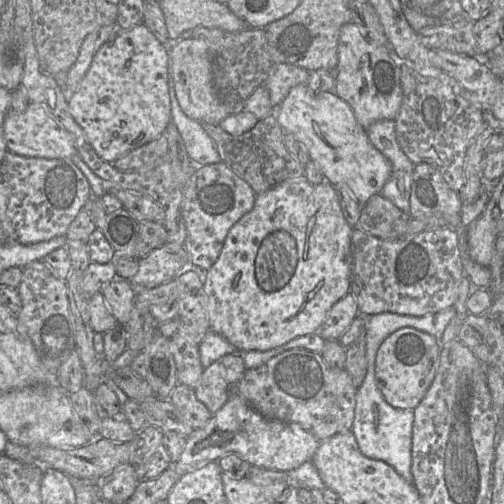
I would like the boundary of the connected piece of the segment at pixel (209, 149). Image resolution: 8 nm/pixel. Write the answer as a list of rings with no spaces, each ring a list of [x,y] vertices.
[[[169,47],[169,72],[168,72],[168,88],[169,88],[169,96],[171,101],[171,121],[176,125],[183,142],[186,147],[187,154],[192,162],[196,166],[204,166],[209,164],[215,164],[218,162],[222,162],[221,157],[217,151],[214,141],[212,138],[207,134],[205,129],[203,128],[202,124],[196,120],[189,118],[181,109],[176,93],[175,93],[175,86],[173,80],[173,71],[171,67],[171,60],[170,60],[170,47]]]

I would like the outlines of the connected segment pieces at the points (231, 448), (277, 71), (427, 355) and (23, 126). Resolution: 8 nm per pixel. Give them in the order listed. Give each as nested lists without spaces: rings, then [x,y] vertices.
[[[234,392],[202,428],[187,437],[179,459],[172,466],[178,475],[193,472],[228,454],[236,454],[252,466],[288,472],[311,461],[320,440],[299,424],[269,419],[261,415],[239,393]]]
[[[273,63],[263,84],[269,91],[273,111],[277,110],[293,87],[306,84],[309,76],[310,72],[302,67],[287,63]]]
[[[411,327],[393,332],[382,342],[376,354],[375,376],[377,386],[390,406],[414,410],[419,405],[435,377],[440,349],[439,340]]]
[[[30,102],[22,113],[10,109],[5,117],[3,130],[8,150],[17,155],[64,159],[72,158],[77,153],[73,135],[38,103]]]

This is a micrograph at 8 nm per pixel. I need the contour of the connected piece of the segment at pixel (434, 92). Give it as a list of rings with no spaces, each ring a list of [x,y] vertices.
[[[390,49],[390,56],[400,70],[400,83],[402,88],[402,104],[395,118],[396,140],[406,155],[413,163],[428,163],[434,166],[442,175],[447,185],[459,192],[464,184],[463,163],[469,144],[480,130],[483,121],[483,112],[470,101],[470,95],[463,90],[461,85],[447,73],[439,76],[422,76],[409,68],[395,52]]]

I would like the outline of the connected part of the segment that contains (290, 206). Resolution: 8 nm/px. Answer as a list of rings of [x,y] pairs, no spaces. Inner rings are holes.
[[[305,175],[287,179],[271,189],[256,194],[253,208],[243,215],[229,230],[221,253],[215,263],[203,273],[203,286],[206,295],[206,312],[210,330],[223,336],[236,347],[239,353],[248,351],[267,351],[287,342],[311,333],[318,333],[331,308],[350,292],[352,277],[351,227],[342,213],[337,193],[332,184],[326,180],[312,185]]]

